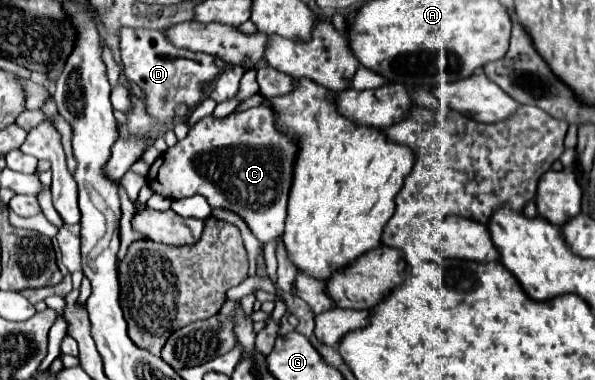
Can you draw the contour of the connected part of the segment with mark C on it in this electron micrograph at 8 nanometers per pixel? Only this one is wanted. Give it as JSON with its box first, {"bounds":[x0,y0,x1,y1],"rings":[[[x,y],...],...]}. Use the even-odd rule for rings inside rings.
{"bounds":[146,104,296,244],"rings":[[[260,104],[256,108],[248,108],[244,112],[236,112],[224,118],[204,116],[196,122],[188,136],[180,140],[174,148],[168,148],[148,170],[146,182],[148,186],[168,198],[188,198],[200,194],[208,200],[212,208],[224,208],[238,214],[250,232],[262,242],[268,244],[282,236],[284,220],[286,220],[286,204],[288,192],[292,188],[292,164],[296,164],[296,144],[284,136],[284,132],[276,132],[276,112],[270,104]]]}

